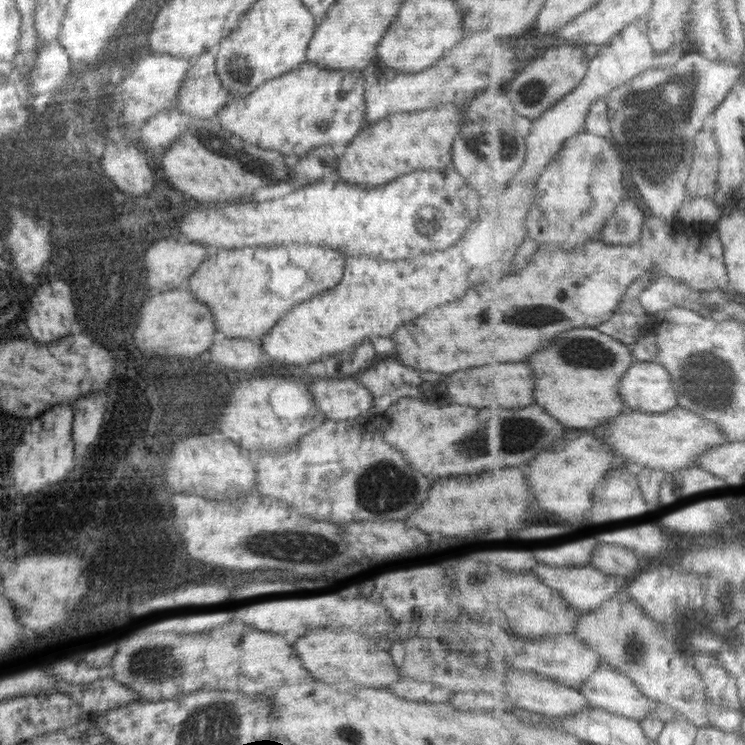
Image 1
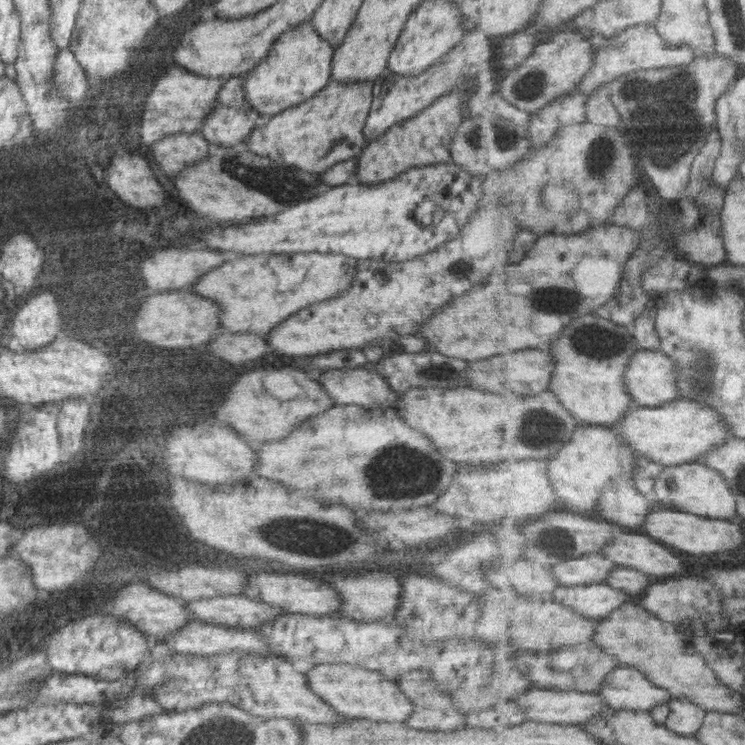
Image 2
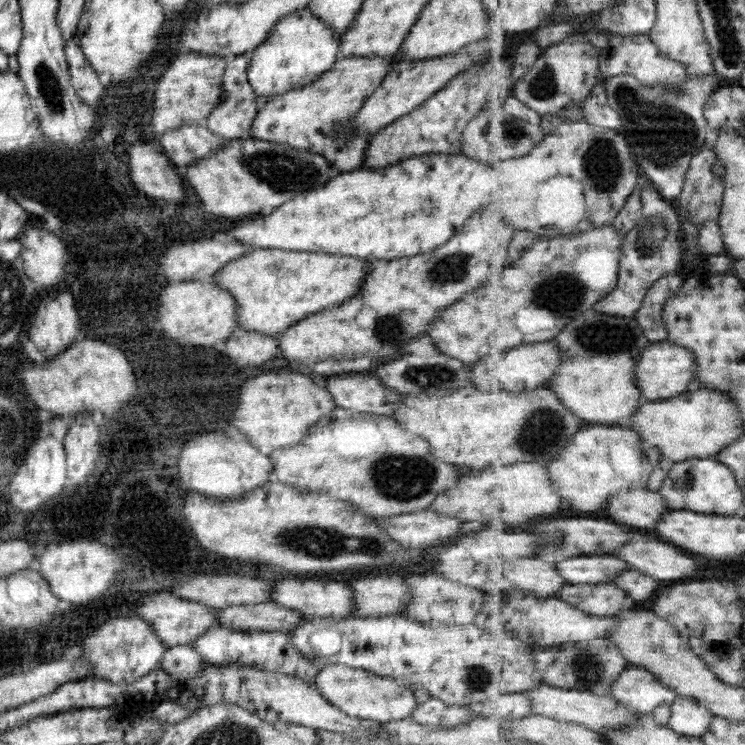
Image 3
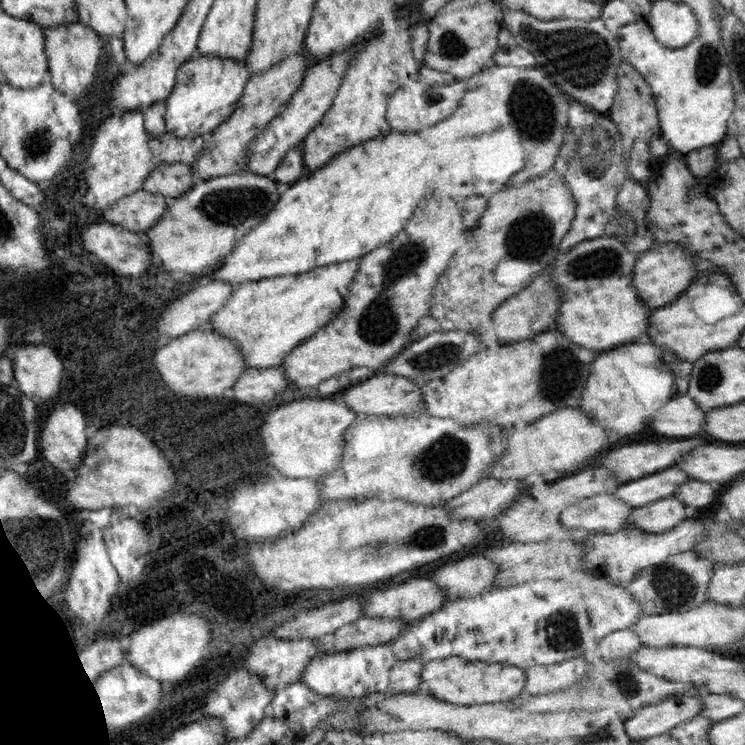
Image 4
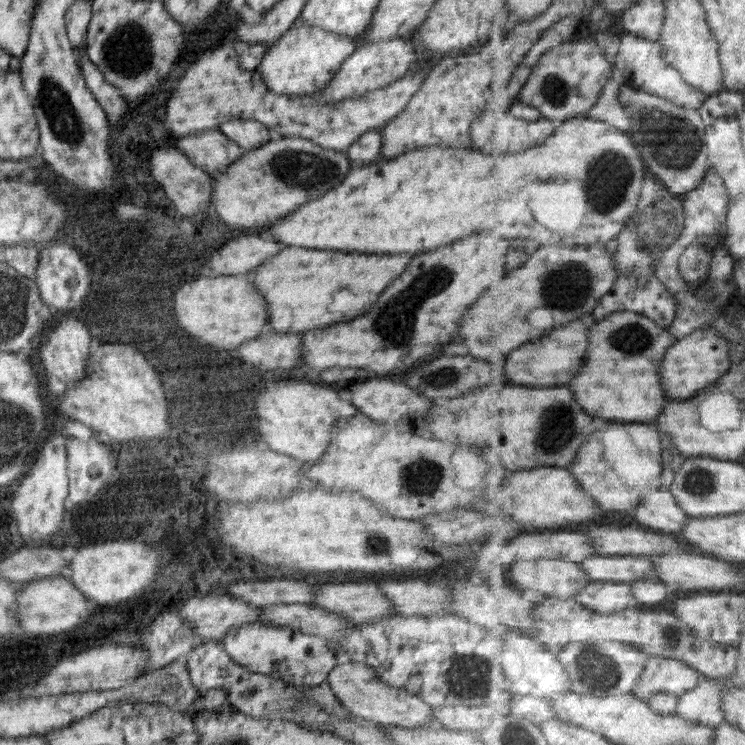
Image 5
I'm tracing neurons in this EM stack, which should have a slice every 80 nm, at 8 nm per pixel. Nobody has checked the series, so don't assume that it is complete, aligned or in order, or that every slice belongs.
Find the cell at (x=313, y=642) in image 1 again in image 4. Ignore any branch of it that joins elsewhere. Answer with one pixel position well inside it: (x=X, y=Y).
(x=451, y=680)

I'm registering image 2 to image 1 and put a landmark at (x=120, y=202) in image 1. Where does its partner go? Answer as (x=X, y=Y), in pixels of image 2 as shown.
(x=111, y=211)

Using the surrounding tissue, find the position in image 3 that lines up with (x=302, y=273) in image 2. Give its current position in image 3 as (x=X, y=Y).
(x=300, y=270)

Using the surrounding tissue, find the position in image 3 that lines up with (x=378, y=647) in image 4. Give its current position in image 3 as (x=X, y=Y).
(x=293, y=635)

